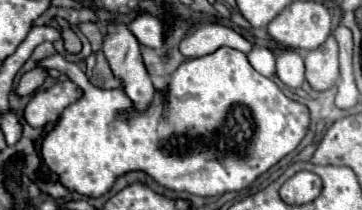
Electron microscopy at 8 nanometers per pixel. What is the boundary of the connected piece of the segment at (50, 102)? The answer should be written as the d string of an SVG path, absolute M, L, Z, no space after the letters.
M56 82L52 88L36 92L24 110L24 120L34 128L42 128L48 122L58 122L64 108L76 102L80 94L82 90L74 82Z

